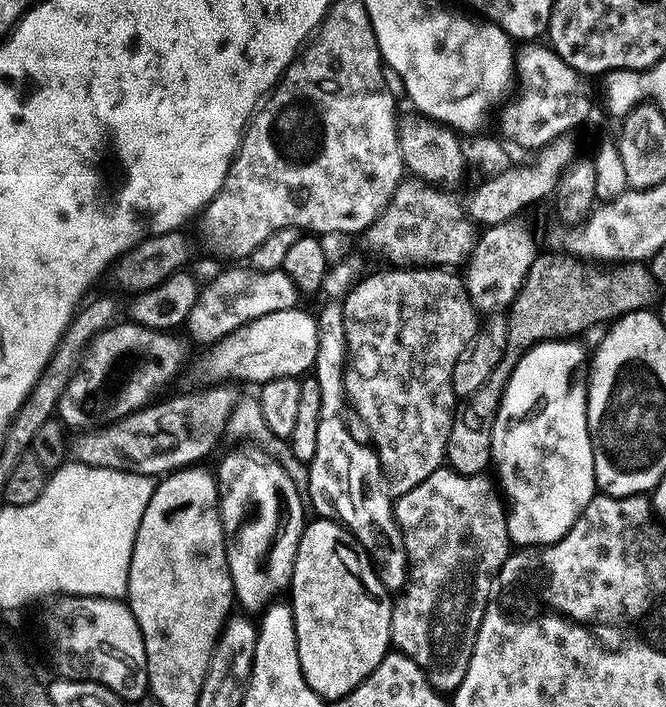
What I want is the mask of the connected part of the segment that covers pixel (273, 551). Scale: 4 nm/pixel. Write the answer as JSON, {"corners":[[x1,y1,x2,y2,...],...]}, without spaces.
{"corners":[[244,442,241,448,232,448,220,460,220,472,215,473,216,487,220,490,220,521,224,531,224,545,228,569,232,579,232,595,245,613,256,614,273,603,280,591,292,582,294,558,298,554,298,542,304,533,306,500,301,489,296,488,290,475,265,447]]}

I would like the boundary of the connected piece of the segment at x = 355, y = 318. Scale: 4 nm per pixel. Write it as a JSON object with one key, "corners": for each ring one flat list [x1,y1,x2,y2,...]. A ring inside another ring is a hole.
{"corners":[[398,266,394,272,376,272,357,279,343,297,347,372,344,375,347,403,372,431,371,443,380,458,388,491,393,497,426,482,446,460,458,398,452,389,454,362,476,335,478,318,468,301,463,279,444,266]]}

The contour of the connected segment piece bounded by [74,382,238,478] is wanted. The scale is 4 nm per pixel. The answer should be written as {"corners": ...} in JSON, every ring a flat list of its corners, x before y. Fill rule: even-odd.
{"corners":[[216,382,213,388,204,388,201,392,184,392,181,396,172,396,169,400,157,399,146,408,139,408,137,412,130,413,118,422,108,424,105,428,94,428,83,431,77,440,74,440,74,456,81,464,133,472,153,478,163,478,180,469,196,466,201,463,203,456,208,456,216,448,216,443,228,431,231,414,238,401,238,393,231,388,228,382]]}

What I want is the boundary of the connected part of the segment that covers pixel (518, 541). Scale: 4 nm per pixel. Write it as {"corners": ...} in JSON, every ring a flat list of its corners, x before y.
{"corners":[[569,338,566,340,546,340,542,344,536,344,524,357,517,362,508,379,508,385,504,388,502,402,498,406,498,414,494,418,494,430,492,431,492,463,500,475,499,487,510,505,508,512,508,538,516,546,543,546,558,542,574,526,576,519,586,510,586,506,597,495,596,479,594,478,594,454,592,443,588,433,588,377,590,375,590,352,584,349,580,342]]}

